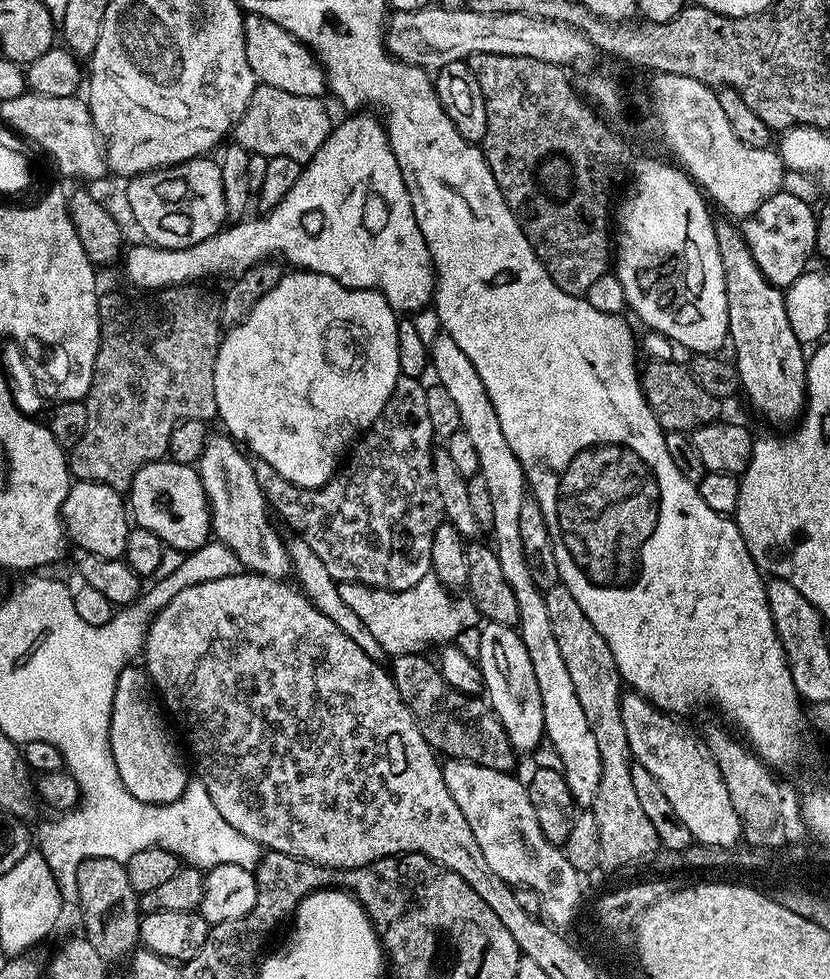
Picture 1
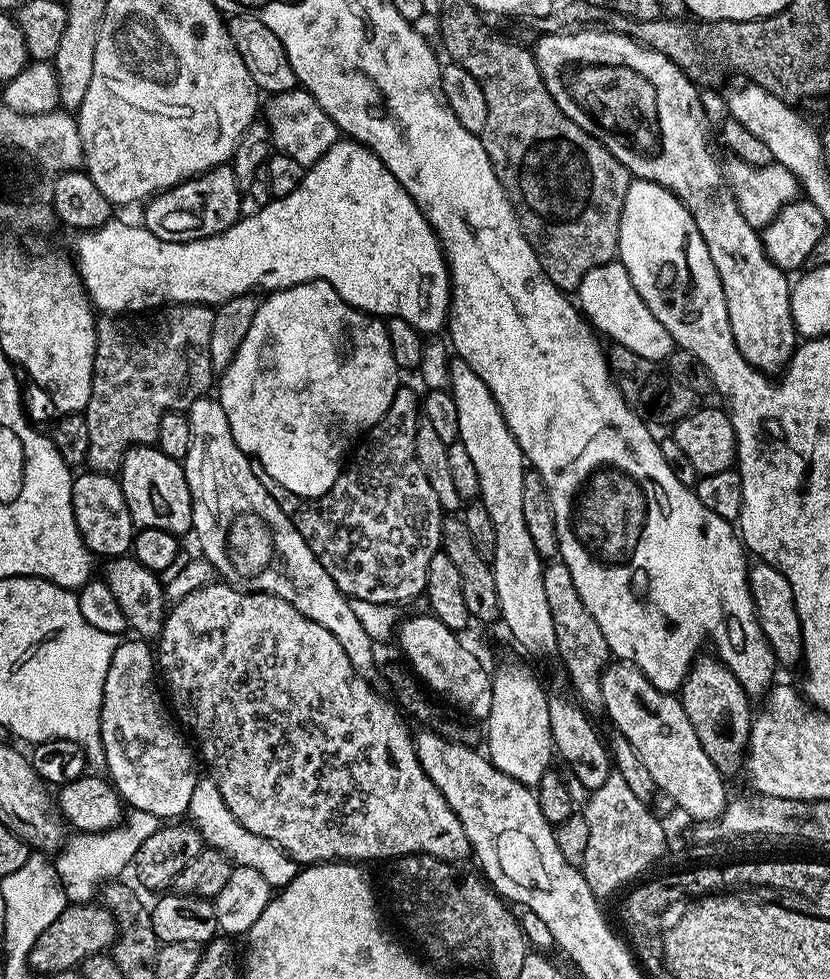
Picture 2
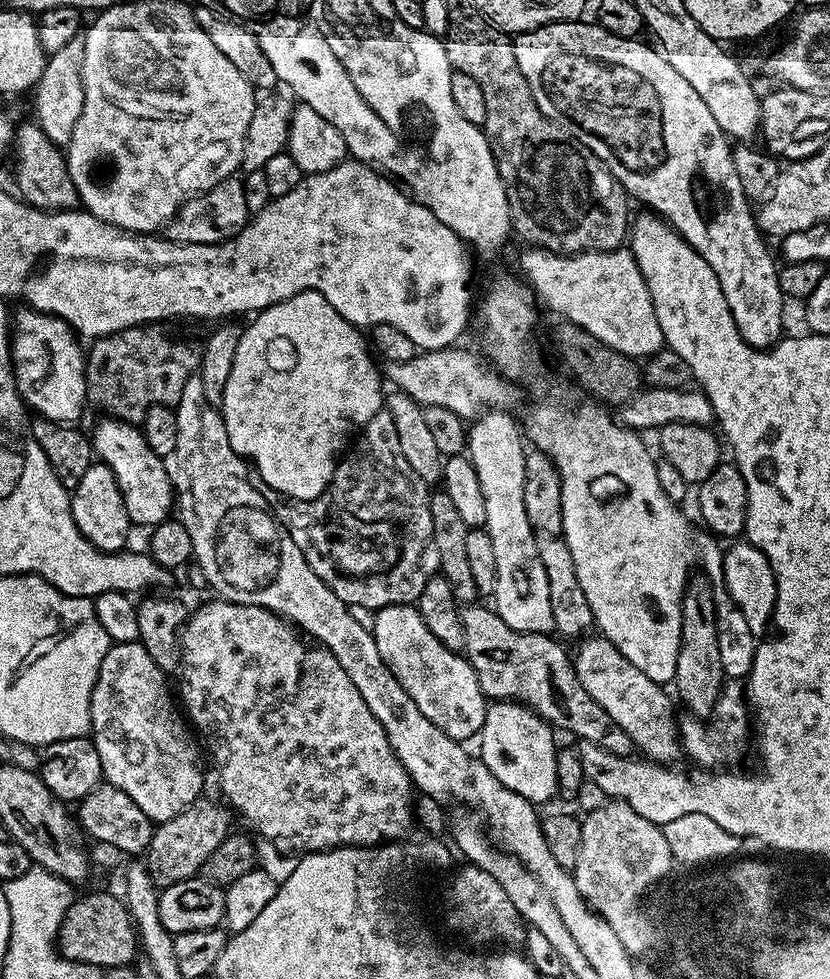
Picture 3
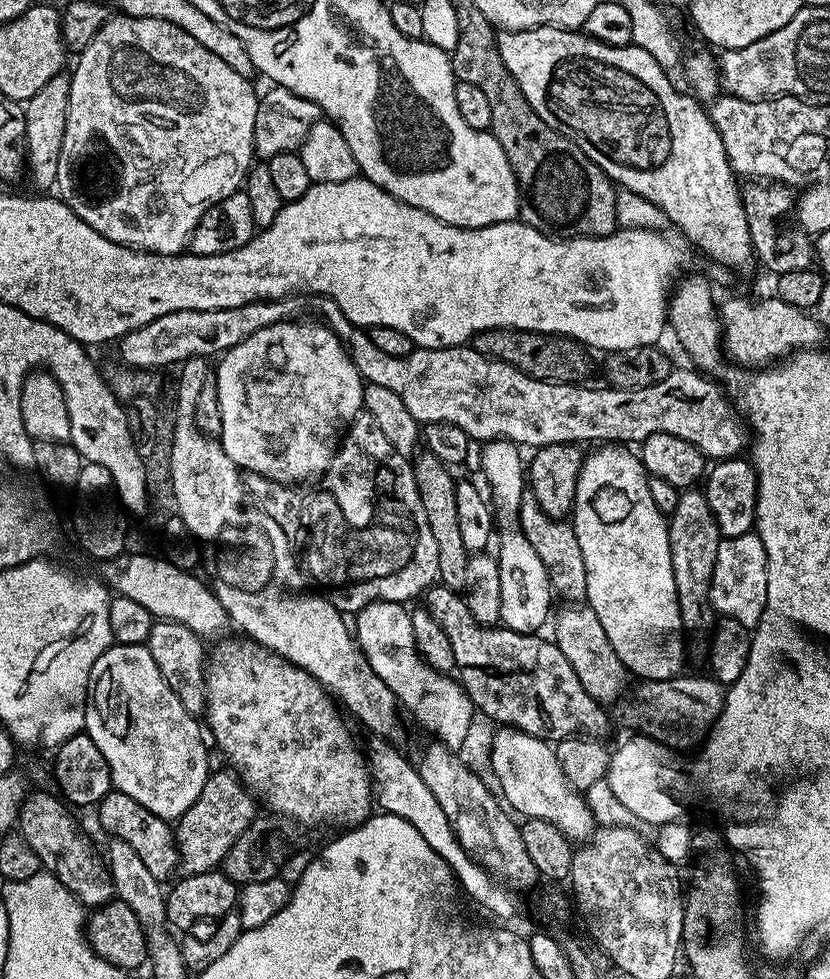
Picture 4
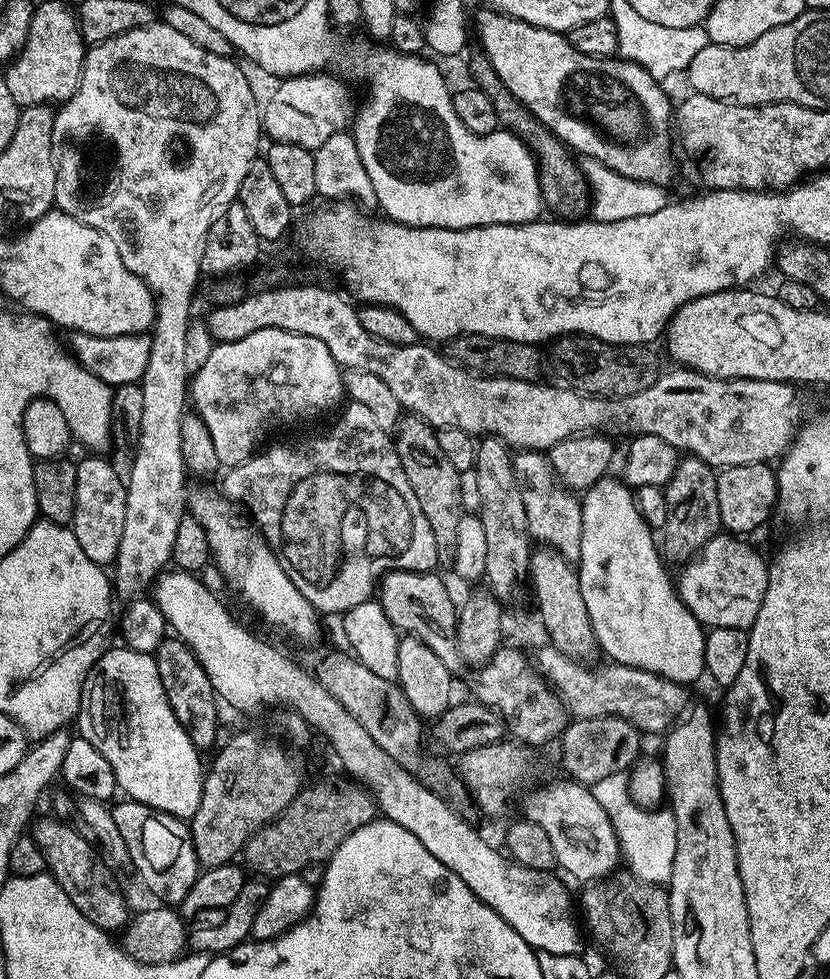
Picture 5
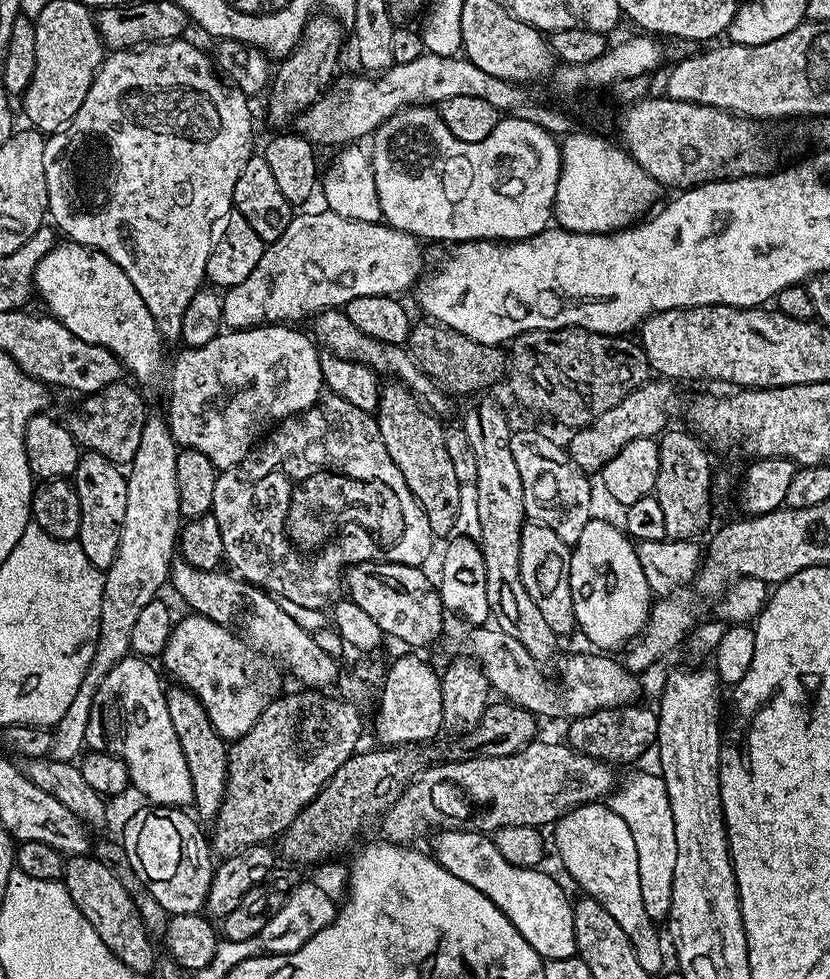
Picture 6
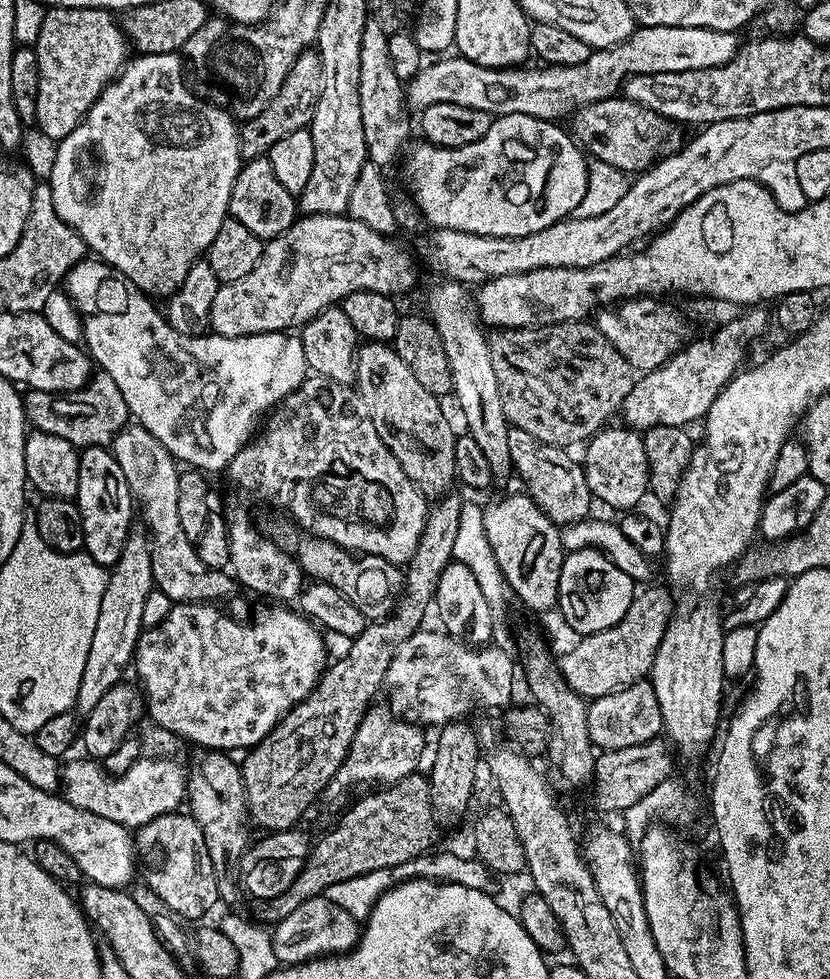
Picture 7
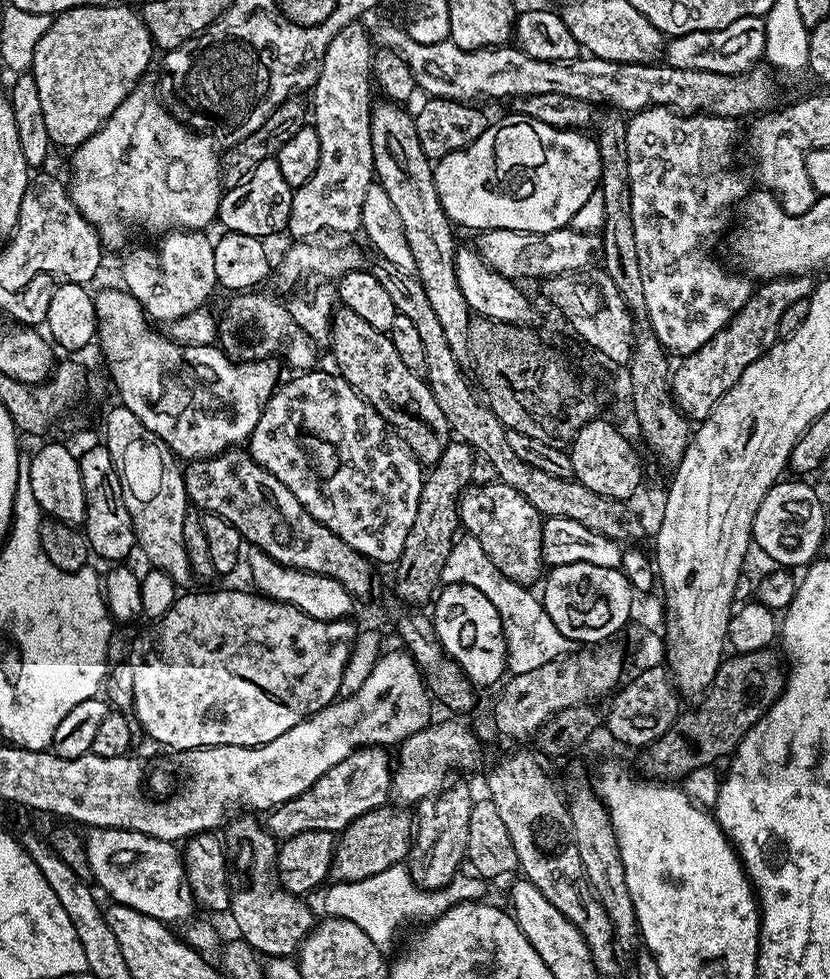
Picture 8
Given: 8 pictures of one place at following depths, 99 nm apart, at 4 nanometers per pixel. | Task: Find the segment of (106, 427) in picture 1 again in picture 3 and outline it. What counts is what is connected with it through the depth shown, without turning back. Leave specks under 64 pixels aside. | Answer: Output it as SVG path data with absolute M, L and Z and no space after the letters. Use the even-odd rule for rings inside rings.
M149 322L134 328L118 330L91 341L84 362L88 400L113 420L143 425L146 410L155 404L175 406L182 398L182 386L200 370L201 349L188 340L179 340L160 322Z

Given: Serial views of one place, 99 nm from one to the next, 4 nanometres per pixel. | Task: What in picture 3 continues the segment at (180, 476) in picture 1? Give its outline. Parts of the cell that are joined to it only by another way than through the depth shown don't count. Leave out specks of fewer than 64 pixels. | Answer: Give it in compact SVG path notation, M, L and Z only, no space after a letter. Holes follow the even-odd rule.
M100 418L96 429L90 432L92 451L99 463L116 475L118 490L122 490L122 502L126 506L126 514L133 525L148 524L155 526L169 519L174 508L174 489L168 473L167 463L146 442L143 431L135 424L124 420Z

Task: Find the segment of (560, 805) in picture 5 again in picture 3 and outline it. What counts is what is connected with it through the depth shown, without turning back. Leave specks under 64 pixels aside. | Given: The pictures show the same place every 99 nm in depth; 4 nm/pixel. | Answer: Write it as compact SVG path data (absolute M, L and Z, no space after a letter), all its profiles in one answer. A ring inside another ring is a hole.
M502 700L489 703L485 714L485 722L478 735L480 761L506 786L506 790L514 790L514 794L522 794L537 806L543 806L553 795L557 795L556 786L556 753L558 743L552 737L553 725L543 720L537 712L533 712L524 704L514 700Z

